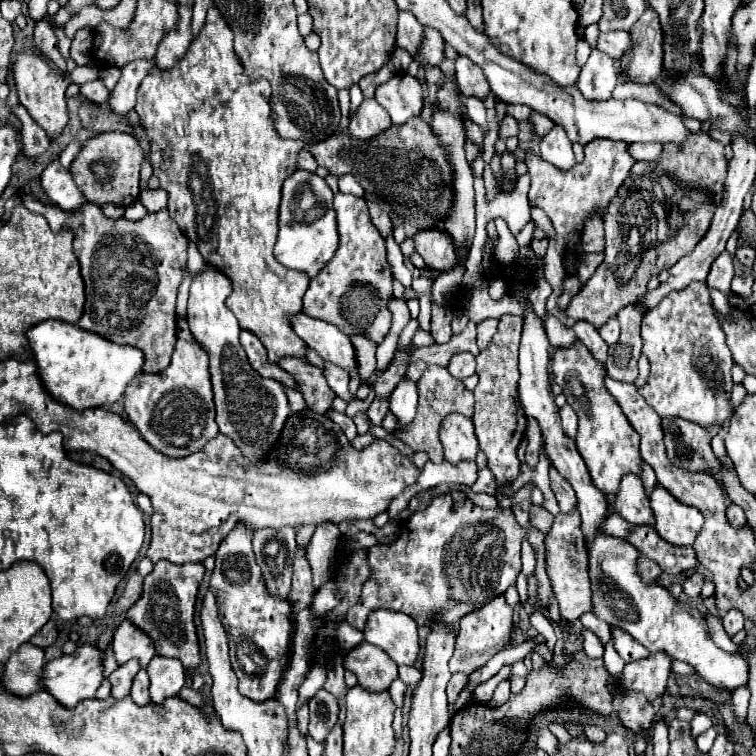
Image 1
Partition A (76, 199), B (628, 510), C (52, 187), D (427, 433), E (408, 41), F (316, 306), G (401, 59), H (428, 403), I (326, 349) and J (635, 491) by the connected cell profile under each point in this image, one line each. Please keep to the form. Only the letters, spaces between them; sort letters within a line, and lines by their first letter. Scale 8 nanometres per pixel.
A C
B J
D H
E
F
G
I

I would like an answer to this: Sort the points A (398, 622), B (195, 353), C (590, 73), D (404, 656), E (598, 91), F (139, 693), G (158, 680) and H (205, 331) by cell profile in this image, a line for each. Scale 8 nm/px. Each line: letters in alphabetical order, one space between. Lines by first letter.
A D
B
C E
F
G
H

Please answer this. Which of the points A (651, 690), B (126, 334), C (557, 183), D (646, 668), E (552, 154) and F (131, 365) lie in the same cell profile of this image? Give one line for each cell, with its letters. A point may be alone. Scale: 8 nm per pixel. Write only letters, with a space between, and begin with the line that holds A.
A D
B
C
E
F

